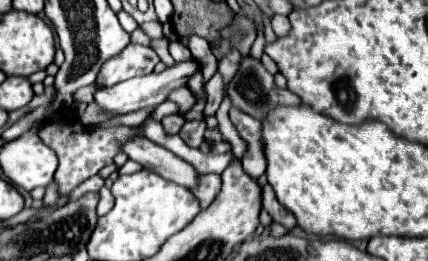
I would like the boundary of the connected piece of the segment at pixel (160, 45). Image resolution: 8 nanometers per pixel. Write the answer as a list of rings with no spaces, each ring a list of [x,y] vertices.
[[[153,38],[151,40],[151,48],[159,54],[159,58],[161,58],[161,62],[165,62],[167,66],[171,66],[175,60],[171,58],[171,54],[169,54],[169,40],[167,38]]]

